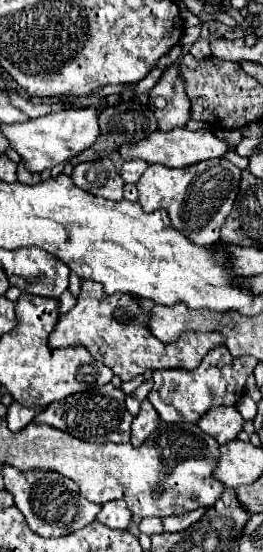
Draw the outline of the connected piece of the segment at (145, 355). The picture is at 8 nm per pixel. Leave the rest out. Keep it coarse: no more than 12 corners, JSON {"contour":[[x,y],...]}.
{"contour":[[82,281],[50,333],[82,345],[122,381],[146,369],[196,369],[216,331],[162,343],[136,299]]}

